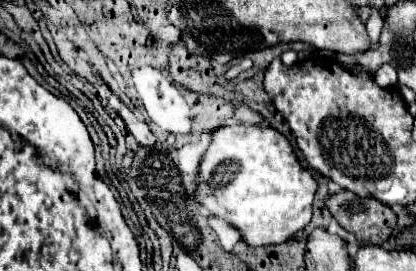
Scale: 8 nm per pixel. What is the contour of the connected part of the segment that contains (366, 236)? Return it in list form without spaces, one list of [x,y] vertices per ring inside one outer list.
[[[339,192],[327,198],[327,208],[333,218],[361,244],[383,244],[395,230],[395,212],[373,200],[361,198],[353,192]]]

